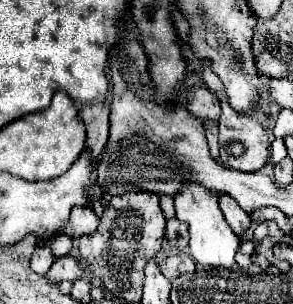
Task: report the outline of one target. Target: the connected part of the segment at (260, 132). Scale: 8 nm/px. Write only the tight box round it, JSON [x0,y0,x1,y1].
[203,62,269,172]

